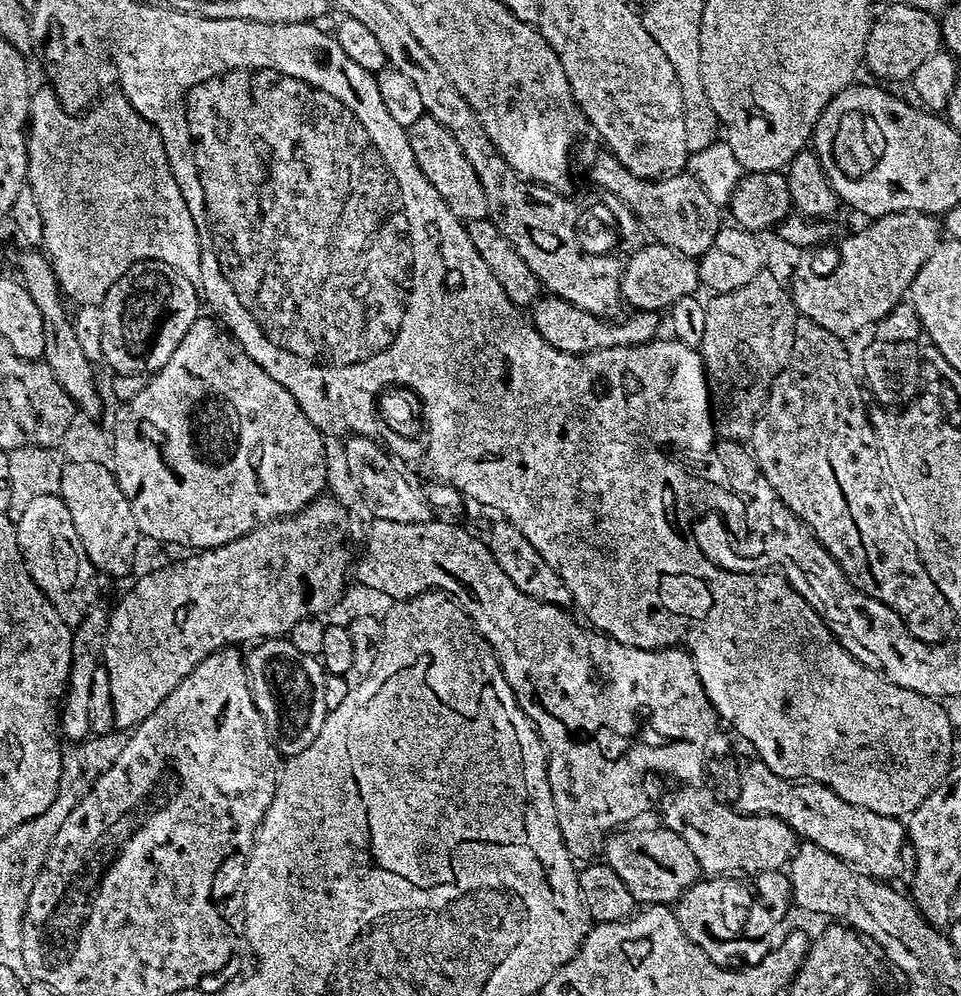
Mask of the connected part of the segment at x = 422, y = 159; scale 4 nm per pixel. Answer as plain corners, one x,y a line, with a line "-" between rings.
427,118
419,120
410,130
410,143
418,170
422,170
426,182
430,182
433,190
461,222
475,222
487,217
486,200
482,188
478,186
478,178
474,178
474,170
470,170
462,152
454,146
454,138
450,138
442,126

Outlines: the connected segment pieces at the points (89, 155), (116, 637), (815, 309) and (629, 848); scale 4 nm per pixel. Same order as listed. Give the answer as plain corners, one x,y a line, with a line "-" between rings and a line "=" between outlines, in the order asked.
101,99
80,117
33,115
27,131
26,184
34,190
34,198
38,198
38,207
42,209
42,248
52,263
61,293
76,306
100,304
110,286
114,286
130,266
143,260
162,262
178,270
182,278
190,278
195,285
199,285
202,278
198,230
194,218
190,218
182,190
178,190
178,182
174,182
162,138
127,100
115,99
=
328,494
307,504
301,512
296,512
292,516
281,516
279,520
272,520
268,524
259,524
252,532
247,532
242,538
238,538
229,544
223,544
217,548
205,548
199,554
188,554
185,560
176,560
173,564
168,564
165,568
156,568
153,572
148,572
132,589
128,596
124,596
116,604
116,609
111,609
108,617
108,633
104,643
104,659
102,661
103,671
108,671
108,696
112,699
112,716
116,719
115,727
120,730
131,730
148,717
151,712
158,710
158,706
166,699
173,690
180,685
183,680
196,669
196,664
205,660
209,654
216,652
219,648
236,646
239,640
256,642
261,638
283,637
292,627
294,622
298,622
302,617
309,615
310,610
316,610
319,604
324,604
328,592
332,588
331,580
340,584
347,576
350,576
350,565
354,556
348,553
348,532
344,527
348,520
344,517
344,508
336,500
331,500
=
893,212
869,224
839,241
841,262
834,274
820,277
813,273
809,257
804,256
788,281
789,296
797,313
843,340
870,325
877,325
891,313
940,243
941,225
929,213
=
628,826
611,833
604,842
603,859
612,867
614,874
622,878
633,901
644,906
675,905
681,894
701,879
702,869
698,858
694,858
694,850
686,846
684,839
669,828
636,827
640,826

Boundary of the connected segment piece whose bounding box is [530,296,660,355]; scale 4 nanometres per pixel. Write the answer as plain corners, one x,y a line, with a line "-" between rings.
552,296
548,300
548,302
540,300
533,305
532,311
534,312
530,322
540,337
560,353
591,355
595,351
610,348
637,347
639,344
651,342
659,333
657,330
660,318
657,313
636,312
627,322
610,325
612,323
609,321
592,316
588,312
580,311
560,297

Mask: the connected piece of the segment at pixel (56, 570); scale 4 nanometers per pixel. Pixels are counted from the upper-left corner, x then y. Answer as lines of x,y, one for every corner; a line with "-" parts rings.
59,494
35,496
20,515
15,517
14,523
20,553
29,574
32,575
32,580
44,591
44,597
55,606
62,619
69,626
75,626
88,613
90,607
88,595
92,592
94,569
86,554
86,546
82,546
82,538
78,538
78,530
74,530
74,518
70,518
66,502

